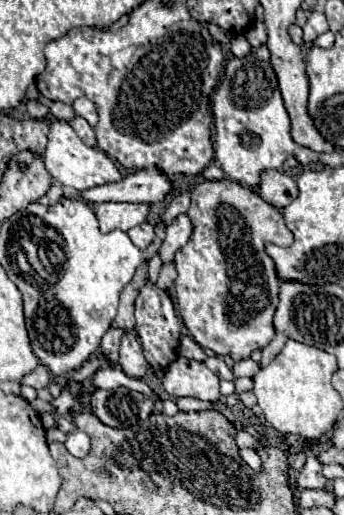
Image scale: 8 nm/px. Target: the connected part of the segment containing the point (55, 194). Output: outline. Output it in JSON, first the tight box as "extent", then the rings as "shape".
{"extent":[39,183,63,207],"shape":[[[53,183],[51,185],[51,189],[39,199],[39,203],[41,205],[45,205],[45,207],[49,207],[51,205],[54,205],[59,199],[63,197],[63,191],[61,191],[61,185],[59,183]]]}

